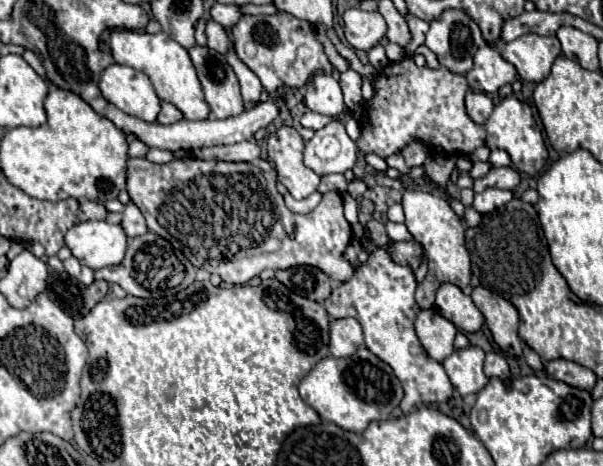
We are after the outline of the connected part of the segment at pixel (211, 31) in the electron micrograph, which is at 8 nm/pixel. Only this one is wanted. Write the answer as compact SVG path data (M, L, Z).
M213 18L207 22L207 28L205 28L205 34L207 34L207 46L211 48L211 50L217 50L219 54L227 54L229 52L229 34L227 34L227 30L219 24L219 22L215 22Z

